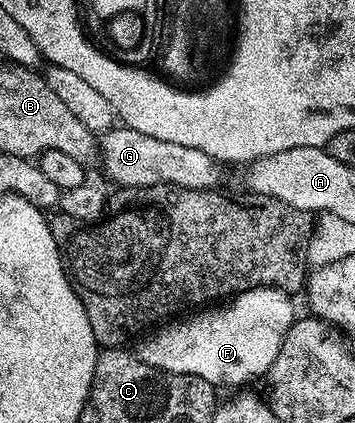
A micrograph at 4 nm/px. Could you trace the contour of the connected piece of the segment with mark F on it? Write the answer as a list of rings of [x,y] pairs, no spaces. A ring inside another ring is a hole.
[[[250,288],[221,306],[207,307],[202,316],[186,314],[181,317],[182,324],[163,323],[154,330],[159,332],[151,331],[145,337],[147,340],[136,348],[136,355],[162,372],[192,374],[215,386],[242,384],[261,372],[262,375],[269,373],[276,362],[284,338],[296,319],[290,300],[293,299],[279,288]]]

